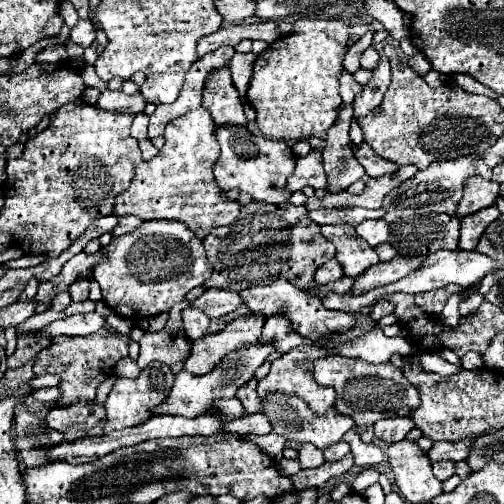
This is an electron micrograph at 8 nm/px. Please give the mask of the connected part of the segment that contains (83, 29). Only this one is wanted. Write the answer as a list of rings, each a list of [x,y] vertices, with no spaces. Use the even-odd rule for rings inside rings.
[[[80,19],[74,27],[72,27],[72,33],[70,33],[70,39],[74,43],[78,43],[80,47],[90,47],[94,43],[94,37],[96,37],[96,31],[94,31],[94,25],[90,23],[90,19]]]

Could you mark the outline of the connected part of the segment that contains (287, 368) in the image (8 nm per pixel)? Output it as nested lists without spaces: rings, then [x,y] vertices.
[[[300,345],[300,347],[294,347],[290,349],[286,355],[282,355],[280,359],[276,359],[272,363],[272,369],[270,373],[258,383],[258,395],[260,395],[260,401],[272,393],[272,391],[280,391],[280,393],[288,393],[288,395],[298,395],[302,397],[314,411],[326,411],[328,407],[334,405],[334,399],[336,399],[336,393],[332,387],[320,387],[318,383],[314,383],[312,379],[312,361],[314,359],[320,359],[320,357],[328,357],[330,353],[322,347],[316,347],[316,345]]]

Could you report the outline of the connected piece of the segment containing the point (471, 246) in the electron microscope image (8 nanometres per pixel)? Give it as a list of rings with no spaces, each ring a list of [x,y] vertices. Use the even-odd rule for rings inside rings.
[[[496,205],[492,207],[486,207],[478,213],[472,213],[472,215],[466,215],[466,217],[460,217],[460,239],[458,239],[458,247],[460,249],[466,249],[466,251],[474,251],[484,229],[496,221],[500,217],[500,211],[496,209]]]

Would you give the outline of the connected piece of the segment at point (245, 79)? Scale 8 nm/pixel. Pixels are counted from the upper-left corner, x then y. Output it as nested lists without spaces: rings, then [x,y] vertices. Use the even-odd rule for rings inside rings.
[[[234,53],[232,61],[230,61],[232,79],[234,79],[234,85],[236,85],[238,93],[240,93],[240,97],[246,95],[246,89],[248,89],[250,77],[252,77],[254,59],[256,59],[256,55],[250,55],[250,53]]]

